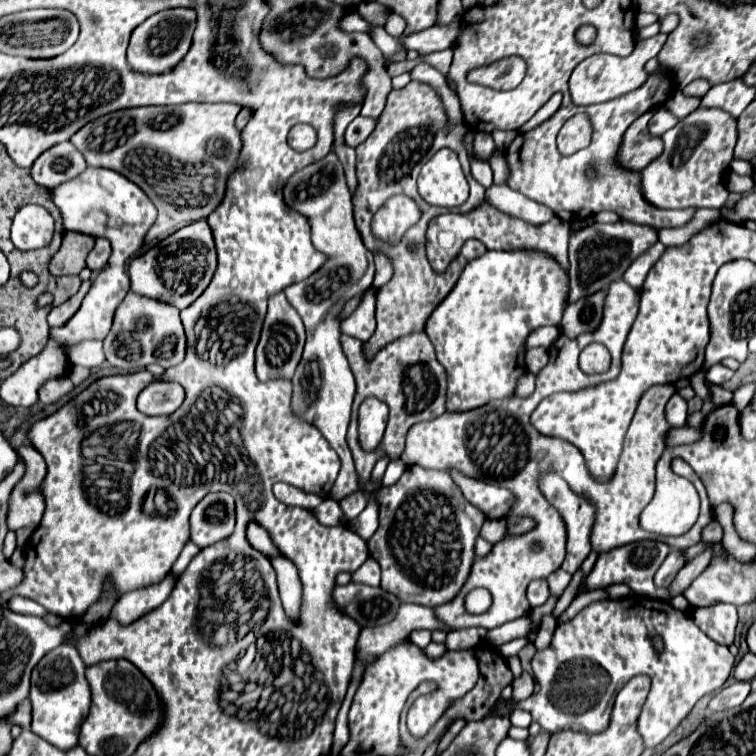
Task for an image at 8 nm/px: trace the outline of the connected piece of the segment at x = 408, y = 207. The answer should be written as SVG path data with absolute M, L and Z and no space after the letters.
M396 195L388 199L372 217L372 233L376 239L396 245L404 231L414 226L420 219L416 203L405 195Z

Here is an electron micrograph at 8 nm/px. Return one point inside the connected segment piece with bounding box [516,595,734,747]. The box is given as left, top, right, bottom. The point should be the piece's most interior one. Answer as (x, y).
(593, 656)

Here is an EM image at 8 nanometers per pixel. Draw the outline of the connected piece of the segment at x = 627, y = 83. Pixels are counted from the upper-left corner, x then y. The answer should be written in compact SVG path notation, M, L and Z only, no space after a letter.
M658 33L650 39L642 39L636 43L634 51L628 57L616 57L616 55L592 55L584 59L573 70L569 79L569 92L572 101L577 106L588 106L610 101L616 97L622 97L636 87L642 87L648 79L648 73L644 71L644 63L658 55L666 41L664 33Z

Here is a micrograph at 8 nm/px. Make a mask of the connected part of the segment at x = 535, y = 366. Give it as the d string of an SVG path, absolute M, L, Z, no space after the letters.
M536 347L536 349L526 351L526 365L528 365L530 373L536 375L546 363L548 363L548 349L546 347Z

